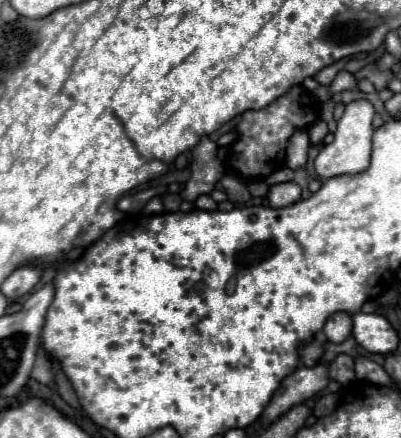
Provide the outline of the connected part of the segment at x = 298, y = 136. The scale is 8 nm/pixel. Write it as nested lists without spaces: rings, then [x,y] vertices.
[[[305,129],[295,131],[295,135],[291,135],[289,145],[287,145],[287,165],[291,169],[303,167],[307,161],[307,149],[309,149],[309,137]]]

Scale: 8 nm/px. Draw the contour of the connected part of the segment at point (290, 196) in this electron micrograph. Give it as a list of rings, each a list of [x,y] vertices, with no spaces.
[[[293,181],[277,183],[277,185],[271,185],[267,197],[269,197],[271,207],[287,207],[301,197],[301,187]]]

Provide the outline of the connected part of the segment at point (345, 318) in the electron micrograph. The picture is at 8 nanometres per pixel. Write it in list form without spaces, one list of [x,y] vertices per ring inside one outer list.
[[[349,313],[331,315],[323,327],[323,333],[331,343],[345,341],[351,335],[351,315]]]

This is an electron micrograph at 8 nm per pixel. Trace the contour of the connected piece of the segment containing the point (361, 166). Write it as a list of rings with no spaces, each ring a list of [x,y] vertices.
[[[353,101],[345,107],[343,117],[337,123],[335,139],[329,145],[323,145],[317,159],[315,159],[315,173],[321,179],[337,177],[337,175],[359,175],[367,171],[369,167],[369,155],[371,155],[371,135],[373,135],[373,105],[369,101]]]

